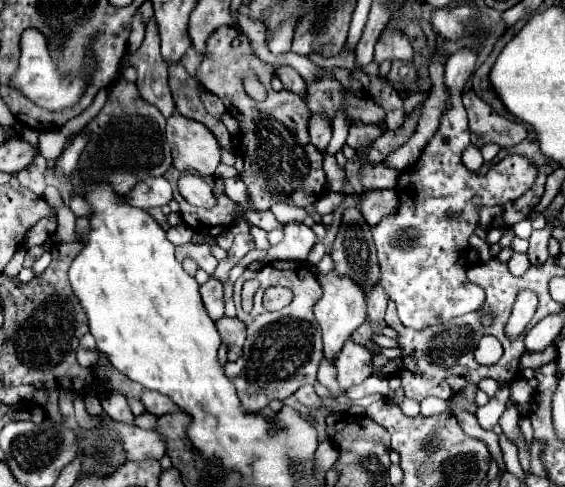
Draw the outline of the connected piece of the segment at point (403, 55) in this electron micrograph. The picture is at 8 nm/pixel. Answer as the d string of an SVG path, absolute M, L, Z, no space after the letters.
M388 26L376 44L376 52L374 52L376 64L382 64L386 60L388 62L396 62L396 60L412 62L412 58L414 58L414 52L412 52L408 38L396 28Z

